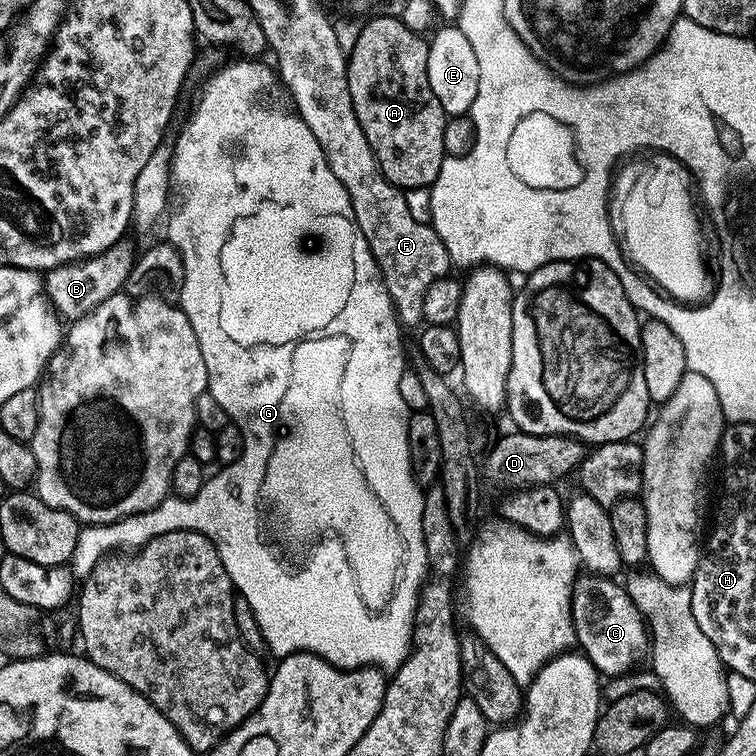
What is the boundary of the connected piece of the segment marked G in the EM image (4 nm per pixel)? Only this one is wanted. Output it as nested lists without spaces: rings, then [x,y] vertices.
[[[240,58],[237,61],[237,64],[218,69],[205,82],[192,117],[181,126],[176,145],[170,148],[170,188],[175,200],[166,216],[166,240],[179,250],[182,258],[184,285],[178,306],[186,314],[190,326],[194,326],[194,338],[198,338],[198,350],[202,350],[202,362],[206,362],[207,391],[219,402],[222,410],[226,410],[229,421],[242,430],[242,458],[233,464],[223,465],[219,469],[221,472],[213,476],[211,473],[198,494],[170,494],[150,510],[115,520],[113,524],[81,527],[70,568],[77,577],[83,578],[107,557],[104,556],[107,552],[116,552],[119,548],[139,550],[162,534],[197,532],[218,550],[218,558],[222,558],[222,566],[226,566],[226,574],[230,574],[233,589],[239,599],[254,610],[258,630],[262,630],[262,638],[266,638],[271,655],[283,658],[295,652],[312,652],[335,668],[371,666],[391,674],[402,666],[412,649],[416,597],[429,571],[422,538],[424,492],[412,476],[408,445],[410,413],[406,402],[402,402],[402,393],[398,391],[398,378],[402,378],[406,371],[404,340],[400,337],[402,325],[396,318],[378,262],[354,218],[354,206],[346,194],[346,186],[334,178],[334,170],[330,170],[330,162],[322,146],[318,146],[318,138],[314,138],[310,126],[306,126],[306,122],[290,107],[279,75],[271,67],[268,69],[260,64],[264,62],[259,59]]]

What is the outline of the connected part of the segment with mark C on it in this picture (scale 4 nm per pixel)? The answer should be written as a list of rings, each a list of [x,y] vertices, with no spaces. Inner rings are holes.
[[[580,574],[577,575],[576,580],[572,583],[572,625],[576,631],[576,644],[578,645],[579,651],[583,655],[587,656],[588,661],[596,667],[597,672],[603,674],[605,677],[611,678],[615,676],[623,676],[627,673],[629,669],[633,667],[632,663],[639,658],[640,655],[645,655],[646,649],[650,644],[649,630],[646,627],[645,619],[640,615],[640,612],[635,608],[634,602],[628,597],[627,590],[624,586],[619,583],[616,585],[617,581],[615,579],[609,578],[607,576],[598,576],[595,574]]]

